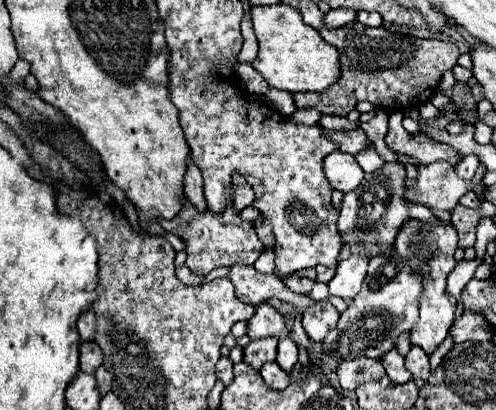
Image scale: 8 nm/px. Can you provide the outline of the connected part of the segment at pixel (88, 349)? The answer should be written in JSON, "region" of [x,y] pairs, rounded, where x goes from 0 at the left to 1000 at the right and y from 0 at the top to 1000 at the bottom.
{"region":[[[163,834],[159,863],[159,898],[171,912],[192,912],[192,902],[208,888],[208,859],[192,834]]]}

